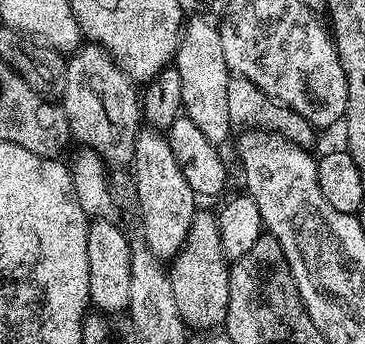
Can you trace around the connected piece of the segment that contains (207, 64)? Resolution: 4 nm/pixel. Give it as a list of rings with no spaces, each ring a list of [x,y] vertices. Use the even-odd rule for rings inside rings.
[[[194,16],[182,25],[182,40],[178,43],[178,52],[172,61],[173,67],[180,70],[180,92],[184,114],[196,122],[196,126],[216,145],[225,145],[230,136],[232,121],[228,114],[228,82],[231,78],[230,67],[224,62],[224,42],[217,23],[213,24],[206,16]]]

